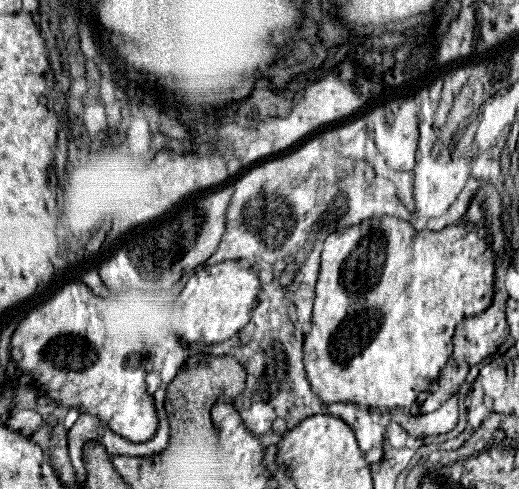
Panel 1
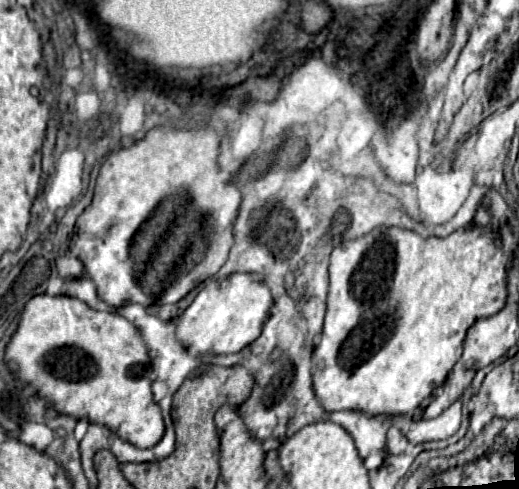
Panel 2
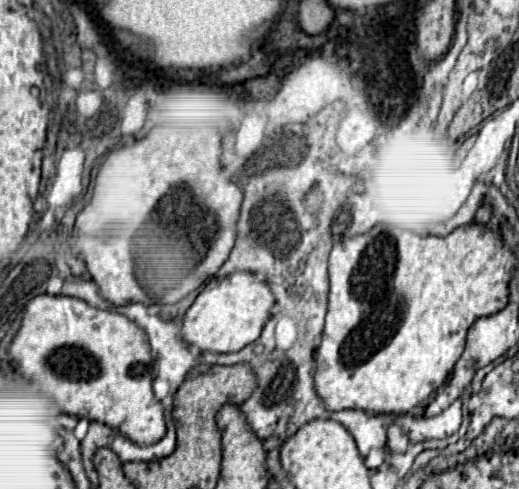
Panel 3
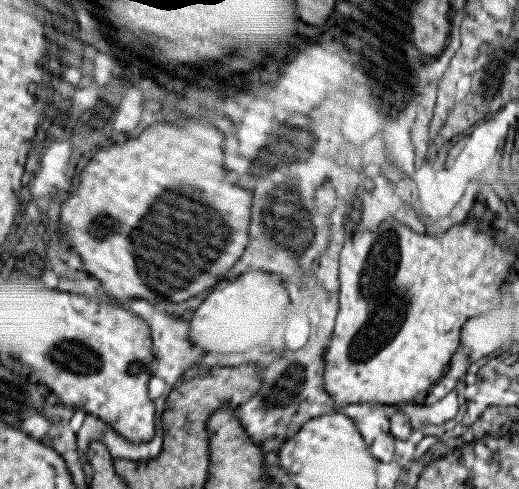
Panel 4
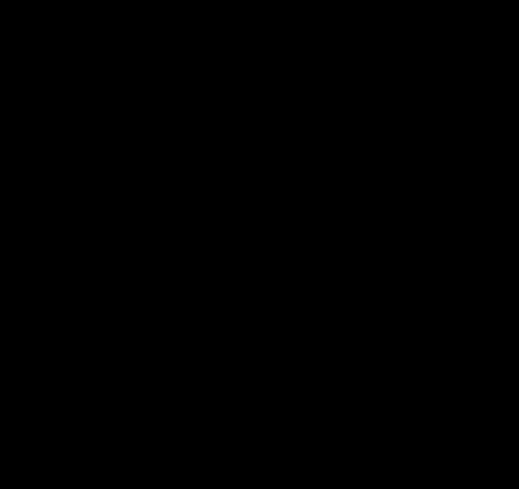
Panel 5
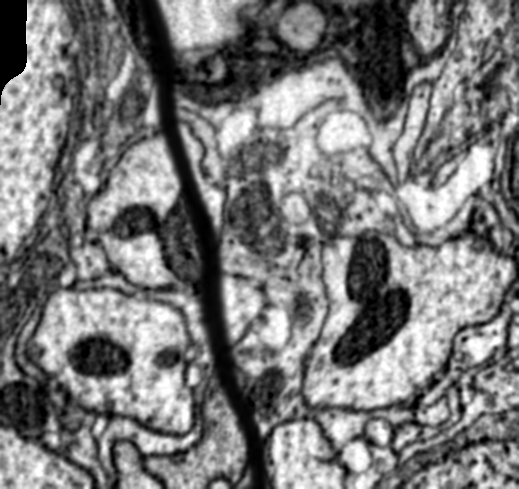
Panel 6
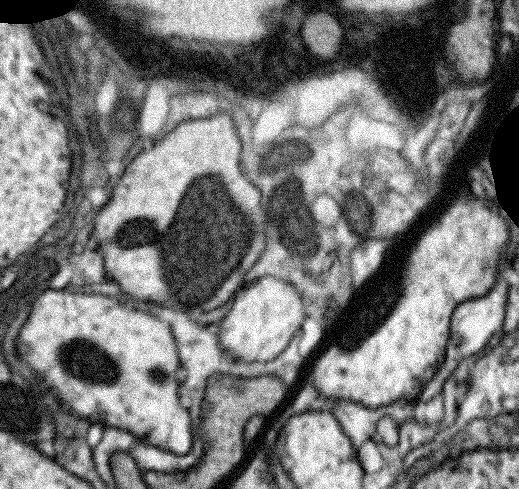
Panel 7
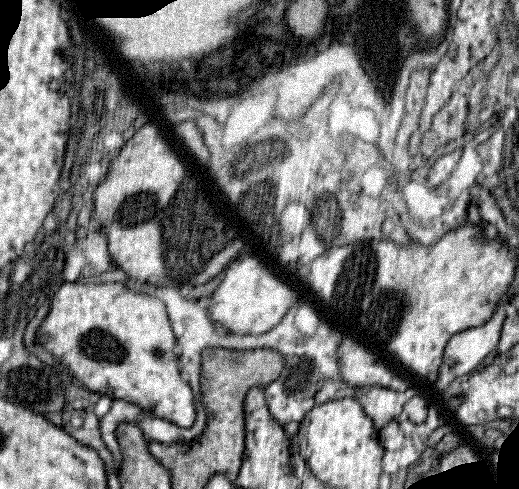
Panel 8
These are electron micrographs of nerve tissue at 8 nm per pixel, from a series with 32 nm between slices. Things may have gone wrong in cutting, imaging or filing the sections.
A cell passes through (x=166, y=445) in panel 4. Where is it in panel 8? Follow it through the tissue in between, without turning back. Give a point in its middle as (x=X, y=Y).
(x=227, y=376)

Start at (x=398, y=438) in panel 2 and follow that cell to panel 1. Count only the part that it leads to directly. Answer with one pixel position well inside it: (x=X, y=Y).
(x=397, y=437)

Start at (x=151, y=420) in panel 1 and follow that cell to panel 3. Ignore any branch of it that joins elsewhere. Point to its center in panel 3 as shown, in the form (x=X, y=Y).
(x=97, y=366)

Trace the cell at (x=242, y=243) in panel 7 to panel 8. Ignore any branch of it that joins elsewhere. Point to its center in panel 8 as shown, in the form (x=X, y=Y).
(x=185, y=193)

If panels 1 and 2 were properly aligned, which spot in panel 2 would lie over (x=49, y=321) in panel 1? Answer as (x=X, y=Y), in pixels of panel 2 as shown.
(x=40, y=333)

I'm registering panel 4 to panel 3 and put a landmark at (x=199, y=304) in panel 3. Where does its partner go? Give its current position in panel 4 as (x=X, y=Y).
(x=208, y=304)

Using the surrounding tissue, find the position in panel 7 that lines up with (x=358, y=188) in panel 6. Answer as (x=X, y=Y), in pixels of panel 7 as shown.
(x=389, y=189)

